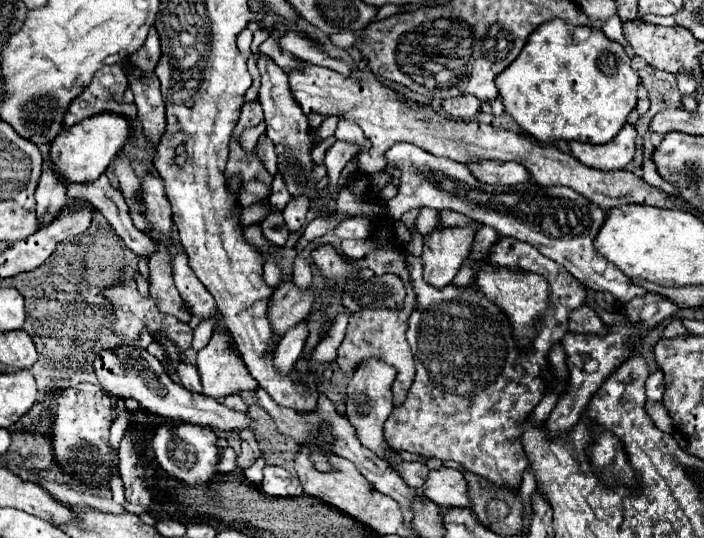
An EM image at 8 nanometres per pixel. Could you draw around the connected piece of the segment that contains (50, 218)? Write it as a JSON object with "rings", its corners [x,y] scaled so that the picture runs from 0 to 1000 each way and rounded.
{"rings":[[[63,312],[54,349],[51,349],[51,401],[54,409],[68,420],[77,413],[82,394],[94,383],[97,364],[94,364],[94,346],[74,327],[71,312]]]}

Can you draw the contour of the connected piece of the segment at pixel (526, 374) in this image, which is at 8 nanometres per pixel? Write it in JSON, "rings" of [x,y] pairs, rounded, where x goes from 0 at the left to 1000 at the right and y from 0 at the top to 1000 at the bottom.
{"rings":[[[727,439],[710,442],[699,461],[693,487],[705,498],[724,498],[739,506],[759,506],[776,517],[778,524],[778,572],[767,584],[770,591],[761,599],[761,625],[756,639],[744,651],[730,632],[727,606],[719,584],[693,558],[673,524],[665,532],[642,532],[616,535],[599,520],[599,480],[585,472],[574,476],[574,487],[582,506],[582,520],[591,543],[591,569],[580,595],[577,632],[585,647],[591,673],[591,703],[580,725],[580,740],[571,755],[560,758],[545,788],[545,818],[563,840],[585,840],[599,851],[622,851],[628,859],[648,859],[665,877],[676,877],[705,900],[722,900],[724,907],[739,907],[741,877],[750,866],[750,848],[741,833],[741,784],[761,758],[761,751],[773,736],[770,688],[778,684],[778,654],[781,643],[790,639],[807,617],[807,587],[813,576],[824,572],[832,554],[832,535],[795,491],[770,476],[756,454],[739,450]]]}

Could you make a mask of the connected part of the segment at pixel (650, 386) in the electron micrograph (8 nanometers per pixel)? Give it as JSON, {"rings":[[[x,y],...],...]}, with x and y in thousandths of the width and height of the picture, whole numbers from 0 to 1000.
{"rings":[[[932,688],[920,699],[918,706],[918,732],[920,732],[920,743],[940,743],[940,732],[943,732],[943,695],[940,688]]]}

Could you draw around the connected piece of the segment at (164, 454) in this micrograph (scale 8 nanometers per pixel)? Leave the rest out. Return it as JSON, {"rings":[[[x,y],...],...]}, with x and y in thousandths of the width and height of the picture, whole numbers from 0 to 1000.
{"rings":[[[239,783],[226,790],[217,807],[216,827],[224,851],[230,859],[230,874],[236,874],[244,888],[253,888],[270,903],[293,900],[293,892],[301,892],[307,877],[307,855],[310,855],[310,833],[307,833],[307,807],[301,796],[276,792],[256,783]]]}

